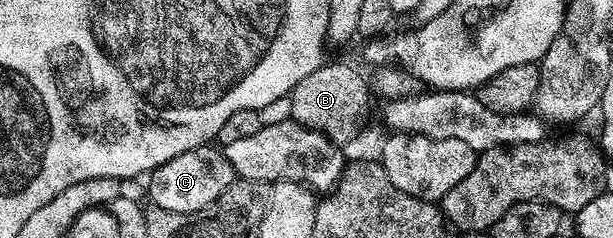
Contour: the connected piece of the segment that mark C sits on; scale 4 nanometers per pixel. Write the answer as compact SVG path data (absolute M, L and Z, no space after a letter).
M207 144L192 148L188 152L180 152L180 156L172 156L172 160L150 171L148 181L150 181L149 201L153 205L168 208L168 212L191 214L200 212L208 208L208 204L220 200L220 196L224 196L224 192L232 188L236 175L225 153L217 145Z

